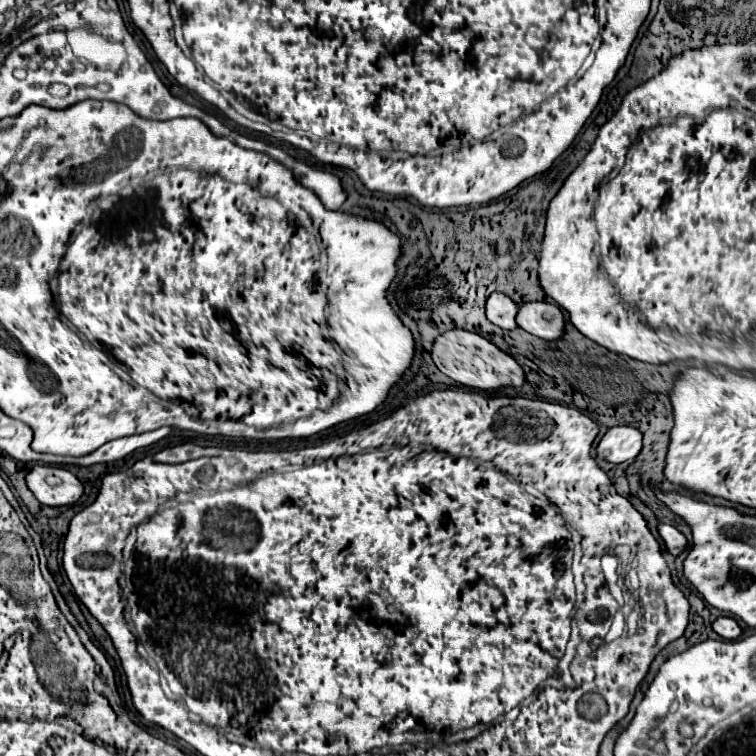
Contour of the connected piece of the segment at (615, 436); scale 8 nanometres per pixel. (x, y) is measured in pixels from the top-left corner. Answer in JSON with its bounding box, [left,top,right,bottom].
[596,425,642,463]

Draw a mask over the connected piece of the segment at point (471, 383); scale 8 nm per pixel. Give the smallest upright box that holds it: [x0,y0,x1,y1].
[430,329,524,389]

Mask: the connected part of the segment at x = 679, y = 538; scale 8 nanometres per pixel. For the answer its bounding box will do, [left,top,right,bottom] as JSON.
[658,523,688,557]

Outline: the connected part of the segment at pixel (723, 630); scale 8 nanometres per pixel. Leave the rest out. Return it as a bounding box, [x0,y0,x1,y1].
[712,617,742,639]

